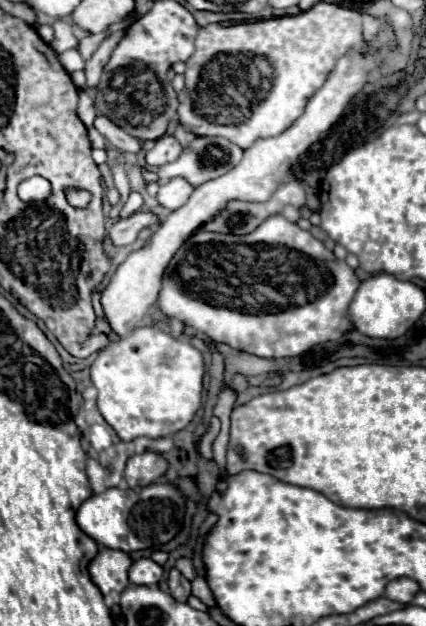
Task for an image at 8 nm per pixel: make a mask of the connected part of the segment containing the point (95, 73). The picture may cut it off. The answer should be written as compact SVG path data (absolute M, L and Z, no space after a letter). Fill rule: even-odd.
M124 28L124 30L118 30L118 32L112 32L112 34L100 44L98 52L86 62L86 68L84 68L84 72L86 72L86 86L92 86L92 88L94 88L94 86L100 82L102 70L104 70L104 66L108 64L112 50L118 46L118 40L120 40L124 34L126 34L126 28Z

